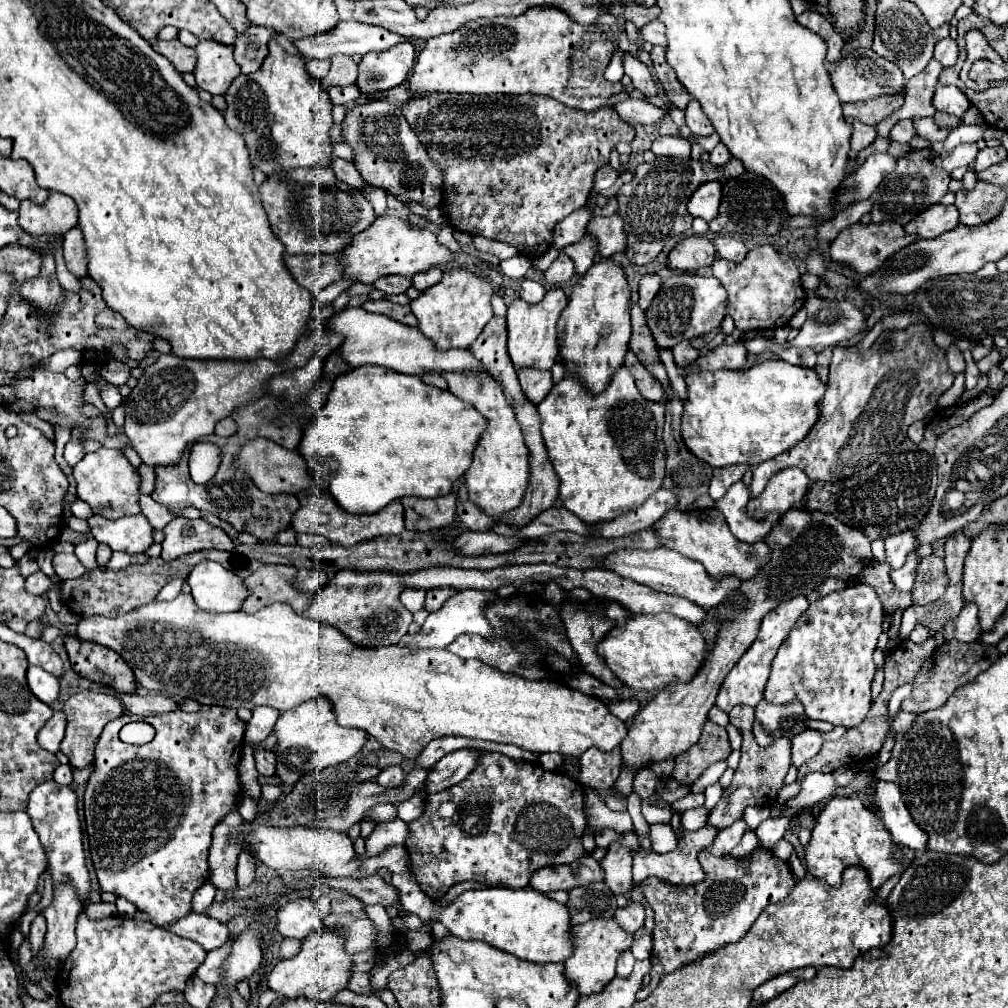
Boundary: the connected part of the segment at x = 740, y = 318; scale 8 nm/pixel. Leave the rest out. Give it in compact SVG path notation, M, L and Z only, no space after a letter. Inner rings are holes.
M771 245L751 249L741 263L715 259L711 265L711 275L727 289L727 315L733 317L735 327L743 333L751 329L773 329L785 325L805 301L801 273L791 255L775 251Z

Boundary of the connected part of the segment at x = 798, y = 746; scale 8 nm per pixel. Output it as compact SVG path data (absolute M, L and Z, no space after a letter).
M807 729L807 731L799 733L793 739L793 765L801 767L811 757L815 757L819 753L819 749L821 749L821 743L823 743L823 735L819 731Z

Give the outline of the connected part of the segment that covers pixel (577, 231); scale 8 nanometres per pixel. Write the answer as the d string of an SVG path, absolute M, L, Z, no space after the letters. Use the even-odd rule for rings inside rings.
M587 207L567 215L559 225L555 225L553 229L553 247L557 247L559 251L567 245L573 245L577 243L585 231L587 231L587 223L591 219L591 213Z

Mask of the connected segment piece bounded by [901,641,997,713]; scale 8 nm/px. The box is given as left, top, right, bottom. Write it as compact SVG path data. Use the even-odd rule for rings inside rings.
M947 641L941 649L937 649L933 653L933 657L929 657L923 663L923 669L917 673L917 677L913 681L913 693L903 699L901 709L909 711L909 713L923 713L929 709L943 707L947 697L955 689L973 681L979 673L987 671L993 665L995 657L997 657L997 649L995 647L983 647L983 645L979 645L979 641L973 641L973 643Z

